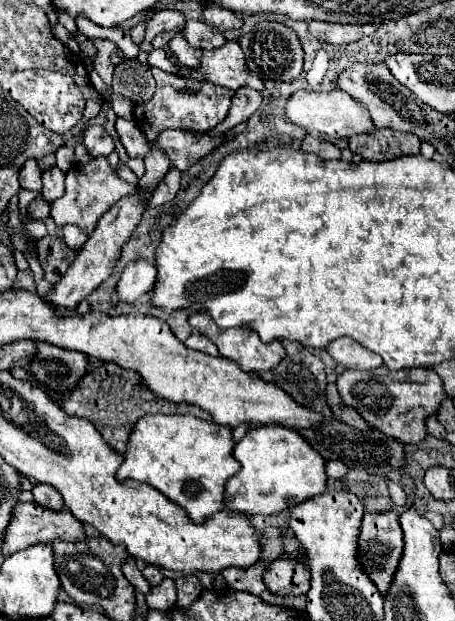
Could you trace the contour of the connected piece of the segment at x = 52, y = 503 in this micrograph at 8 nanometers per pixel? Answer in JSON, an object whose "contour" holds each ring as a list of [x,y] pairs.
{"contour":[[[36,484],[36,486],[32,488],[32,494],[34,494],[34,502],[38,502],[40,506],[44,506],[44,508],[48,508],[48,510],[62,510],[62,508],[64,508],[62,496],[60,496],[52,486]]]}

